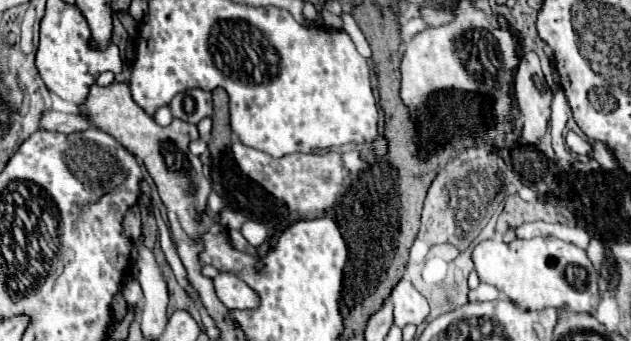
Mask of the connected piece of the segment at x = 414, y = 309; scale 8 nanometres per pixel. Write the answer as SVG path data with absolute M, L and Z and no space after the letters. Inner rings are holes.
M404 279L394 287L390 299L394 303L394 323L396 325L408 325L408 323L420 325L428 317L426 297Z

